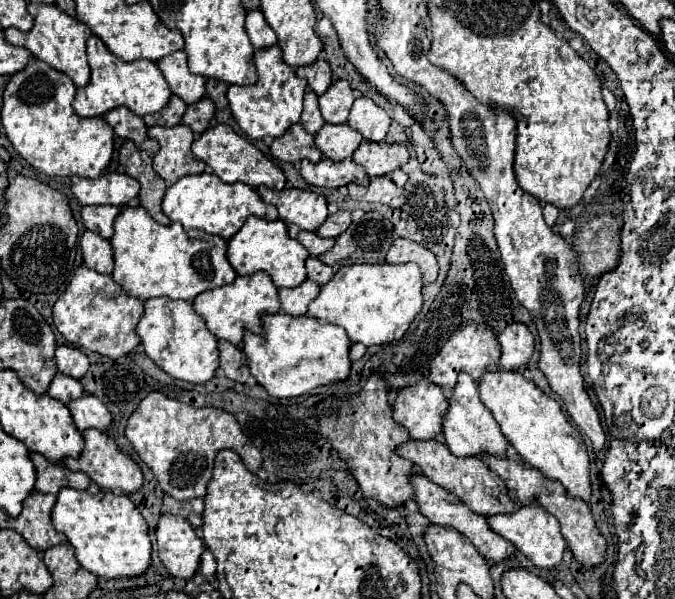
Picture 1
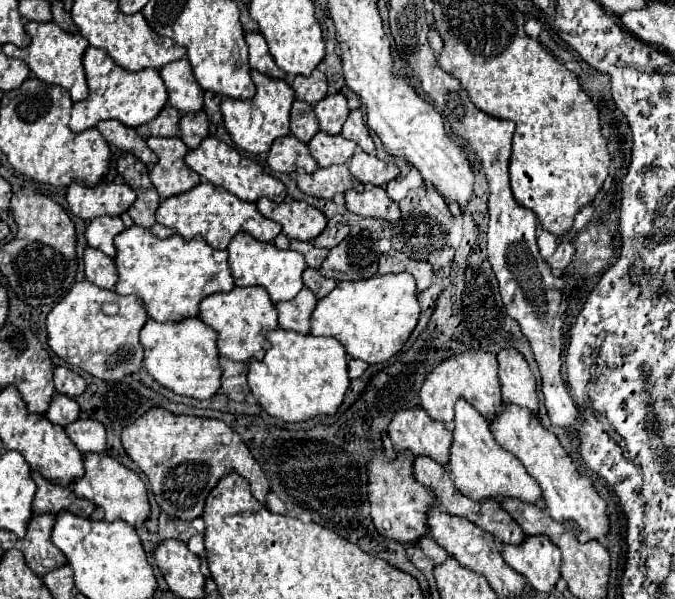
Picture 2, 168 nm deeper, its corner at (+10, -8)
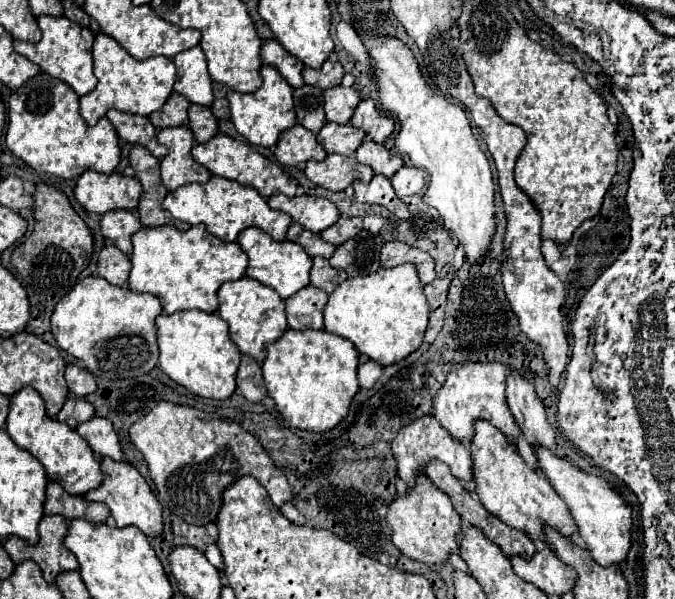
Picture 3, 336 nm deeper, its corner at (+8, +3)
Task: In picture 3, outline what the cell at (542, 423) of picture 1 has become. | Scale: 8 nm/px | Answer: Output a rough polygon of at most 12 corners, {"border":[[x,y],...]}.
{"border":[[535,448],[601,566],[631,546],[631,506],[571,458]]}

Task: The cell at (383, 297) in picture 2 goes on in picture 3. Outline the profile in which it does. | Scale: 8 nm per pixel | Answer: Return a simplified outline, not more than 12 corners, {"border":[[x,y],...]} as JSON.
{"border":[[413,264],[347,278],[323,324],[381,366],[421,346]]}

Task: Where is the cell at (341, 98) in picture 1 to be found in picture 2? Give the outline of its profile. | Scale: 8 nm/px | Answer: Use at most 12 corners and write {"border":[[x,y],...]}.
{"border":[[341,93],[315,105],[321,131],[339,135],[349,115]]}

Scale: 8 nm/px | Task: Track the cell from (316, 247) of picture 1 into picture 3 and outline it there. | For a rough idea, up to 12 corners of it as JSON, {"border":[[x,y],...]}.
{"border":[[301,230],[297,242],[315,258],[331,258],[335,246],[319,234]]}

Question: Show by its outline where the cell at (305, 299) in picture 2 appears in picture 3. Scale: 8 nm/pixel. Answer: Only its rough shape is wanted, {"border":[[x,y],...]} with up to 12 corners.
{"border":[[305,286],[285,298],[289,328],[321,330],[327,292]]}

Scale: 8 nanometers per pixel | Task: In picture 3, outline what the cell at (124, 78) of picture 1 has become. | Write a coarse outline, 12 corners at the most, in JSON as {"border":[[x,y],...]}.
{"border":[[97,34],[97,86],[79,98],[93,126],[107,110],[149,116],[169,98],[171,58],[137,60]]}

